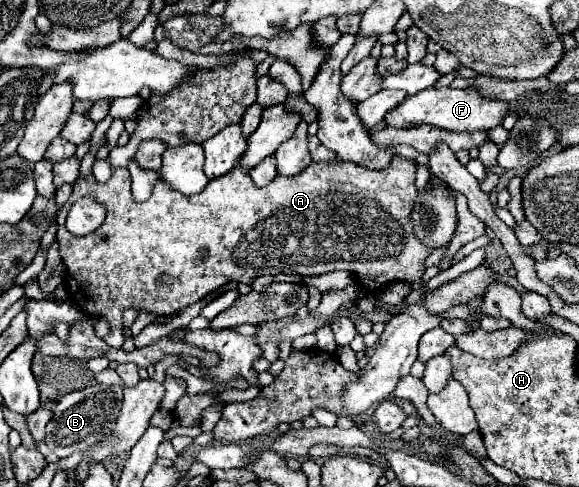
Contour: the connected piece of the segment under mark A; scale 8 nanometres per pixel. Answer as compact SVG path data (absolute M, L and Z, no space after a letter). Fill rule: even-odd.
M396 155L388 169L382 171L370 171L348 161L310 163L298 175L276 175L266 187L256 187L250 175L236 167L230 173L212 179L200 195L192 197L184 197L182 193L176 193L176 189L168 189L160 177L152 187L150 199L144 203L134 201L130 191L130 173L126 167L112 167L112 177L106 183L96 183L94 175L80 175L74 183L72 197L56 217L60 257L66 265L66 289L84 313L108 321L110 331L102 337L106 345L122 347L124 309L132 307L160 317L170 317L230 281L242 281L248 285L254 277L274 273L324 275L330 271L352 271L360 289L366 293L376 293L392 281L414 285L422 279L422 265L430 255L430 249L416 239L410 221L410 211L418 195L414 173L416 163ZM82 197L94 197L100 201L108 209L108 215L94 233L74 237L66 231L64 221L66 211ZM204 249L208 251L208 257L202 253Z

